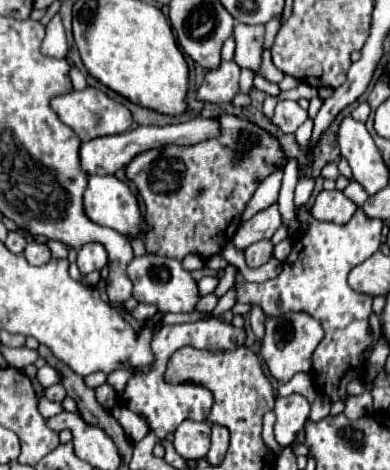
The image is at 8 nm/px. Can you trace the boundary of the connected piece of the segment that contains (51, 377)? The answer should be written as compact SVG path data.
M43 366L43 368L37 370L37 380L39 380L41 386L53 386L53 384L59 382L59 374L51 366Z

